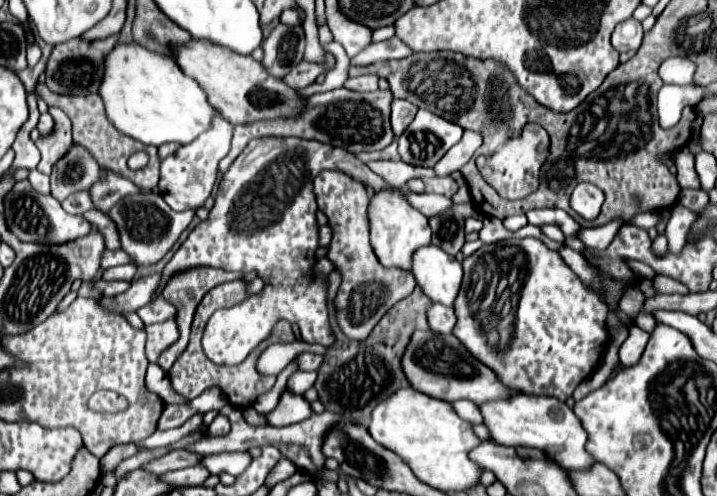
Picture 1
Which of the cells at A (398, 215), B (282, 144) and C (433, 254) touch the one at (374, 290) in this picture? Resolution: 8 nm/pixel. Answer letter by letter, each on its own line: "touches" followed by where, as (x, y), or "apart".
A: touches (371, 243)
B: touches (337, 170)
C: touches (414, 277)

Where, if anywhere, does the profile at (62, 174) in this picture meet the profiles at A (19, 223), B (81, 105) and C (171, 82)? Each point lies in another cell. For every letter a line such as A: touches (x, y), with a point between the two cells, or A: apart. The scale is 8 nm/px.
A: touches (56, 199)
B: touches (89, 154)
C: apart

